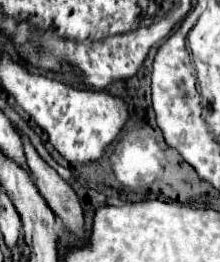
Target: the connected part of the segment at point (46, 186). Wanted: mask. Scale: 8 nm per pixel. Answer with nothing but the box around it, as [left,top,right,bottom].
[16,128,84,240]

